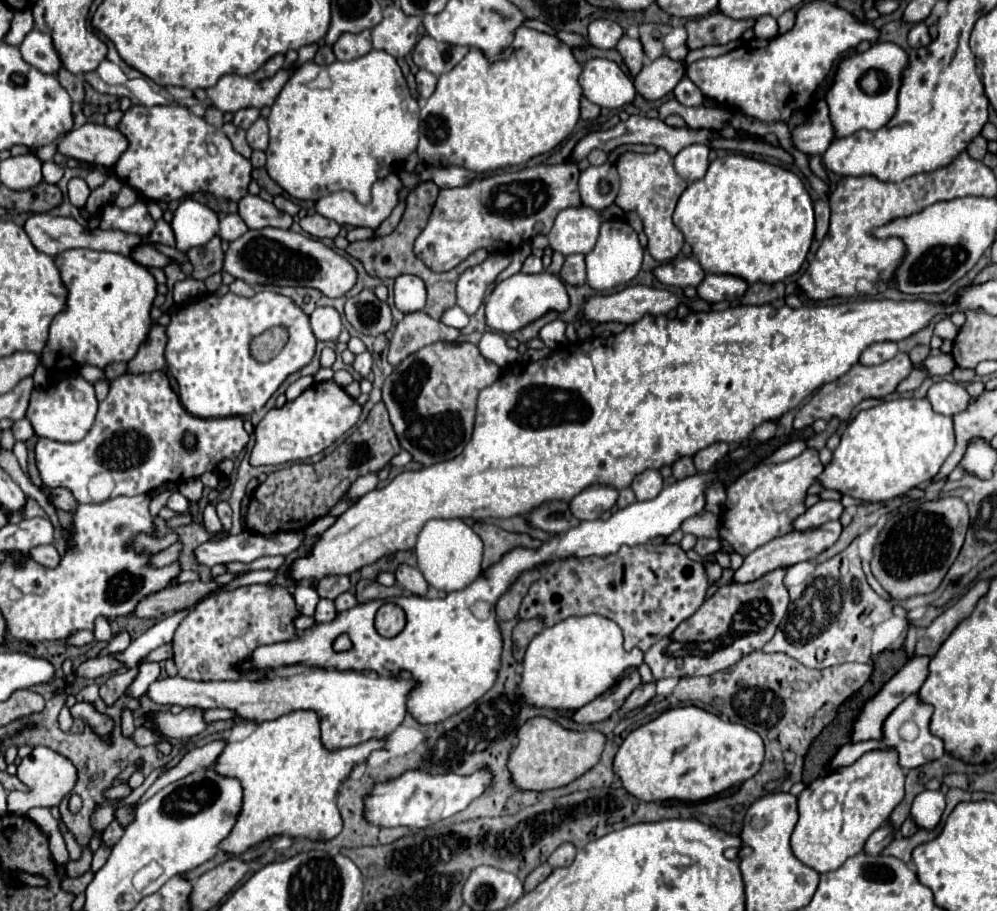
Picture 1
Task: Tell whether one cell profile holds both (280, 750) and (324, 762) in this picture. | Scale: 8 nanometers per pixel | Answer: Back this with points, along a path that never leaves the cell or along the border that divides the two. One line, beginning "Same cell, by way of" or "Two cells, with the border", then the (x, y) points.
Same cell, by way of (306, 738)

